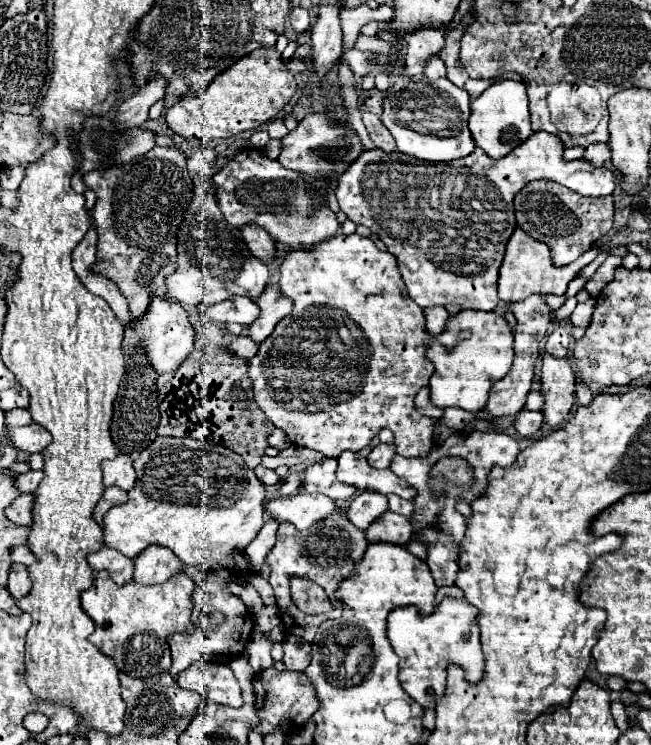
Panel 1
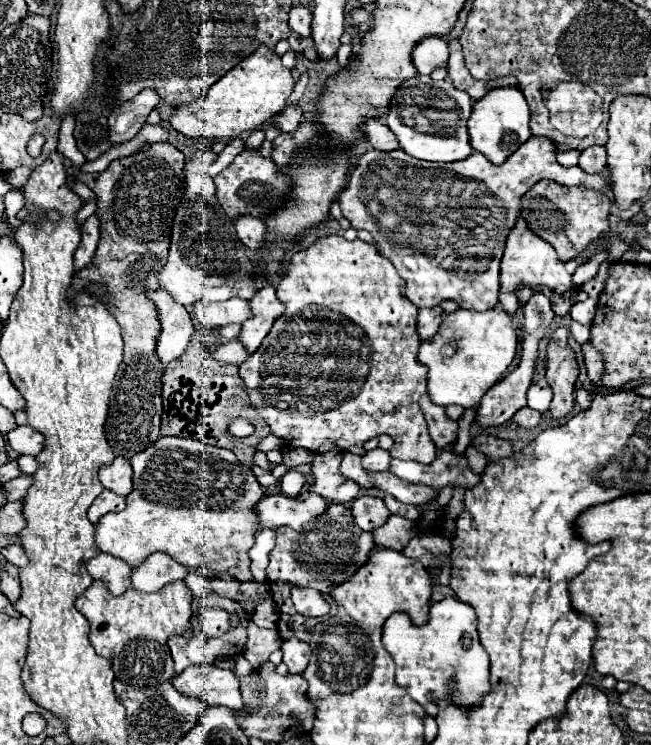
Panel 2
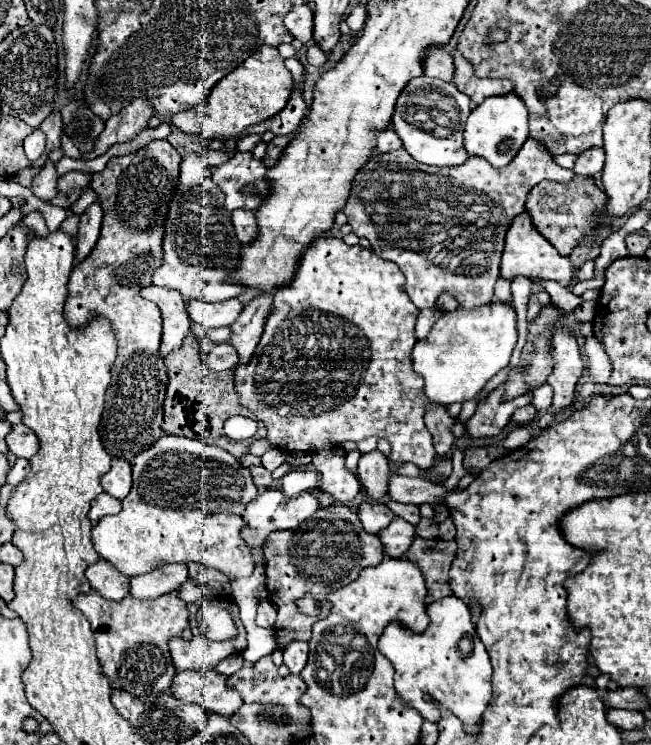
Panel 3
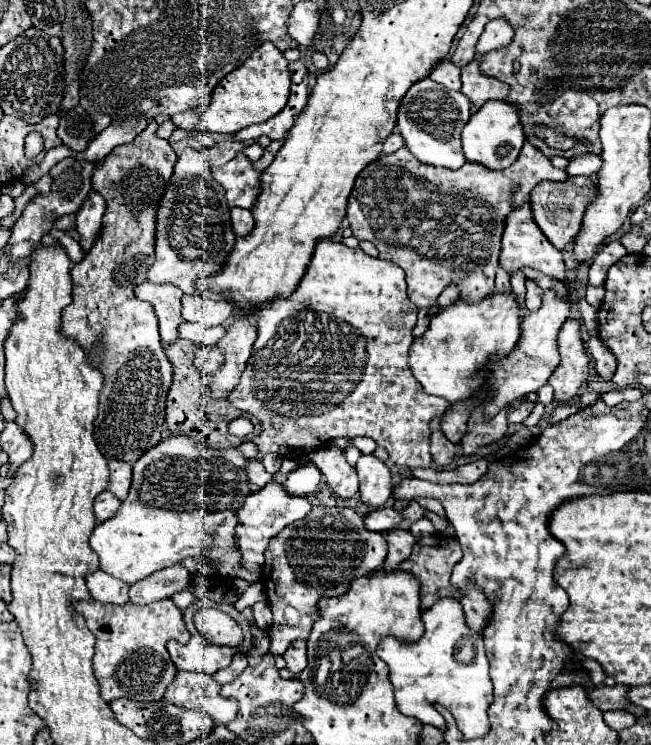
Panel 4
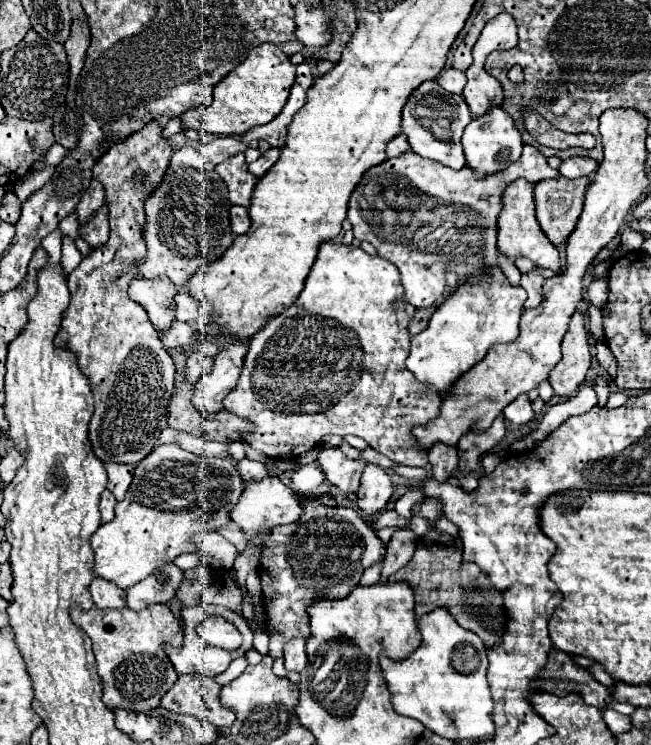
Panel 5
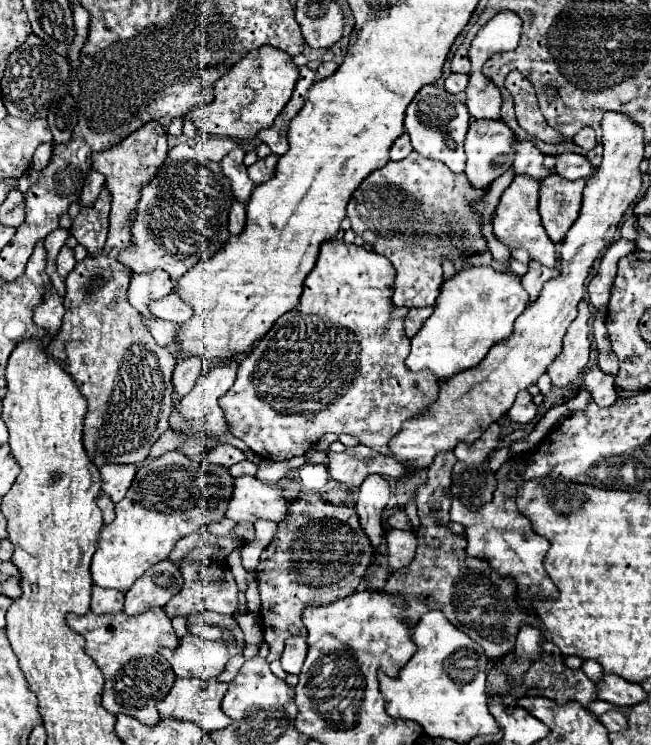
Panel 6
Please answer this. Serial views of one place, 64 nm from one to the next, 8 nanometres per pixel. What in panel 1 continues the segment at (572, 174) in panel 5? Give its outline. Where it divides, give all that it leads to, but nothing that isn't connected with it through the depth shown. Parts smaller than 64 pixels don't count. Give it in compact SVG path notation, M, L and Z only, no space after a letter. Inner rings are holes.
M592 144L586 148L582 160L594 164L596 168L604 166L608 160L610 160L610 146L608 144Z

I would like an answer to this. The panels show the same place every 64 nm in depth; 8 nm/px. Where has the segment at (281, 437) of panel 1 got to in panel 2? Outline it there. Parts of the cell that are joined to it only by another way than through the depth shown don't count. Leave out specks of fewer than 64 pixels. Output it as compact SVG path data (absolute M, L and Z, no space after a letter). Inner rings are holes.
M269 434L267 437L261 440L261 442L256 447L258 452L268 452L271 450L282 450L286 444L284 444L284 440L274 436L273 434Z

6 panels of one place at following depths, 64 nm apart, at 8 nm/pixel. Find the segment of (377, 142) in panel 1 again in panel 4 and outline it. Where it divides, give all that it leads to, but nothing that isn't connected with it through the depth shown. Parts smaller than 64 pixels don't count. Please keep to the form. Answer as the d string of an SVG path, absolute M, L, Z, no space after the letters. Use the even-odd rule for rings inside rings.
M394 132L394 134L390 134L388 138L386 138L386 142L384 142L384 154L390 154L390 152L394 152L394 150L400 150L404 146L404 138L398 134L398 132Z

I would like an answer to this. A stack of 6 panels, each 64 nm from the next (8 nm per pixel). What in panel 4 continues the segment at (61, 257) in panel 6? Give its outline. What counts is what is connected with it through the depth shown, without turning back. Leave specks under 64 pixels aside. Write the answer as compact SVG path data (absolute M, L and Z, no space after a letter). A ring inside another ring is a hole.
M55 218L54 226L52 230L50 230L49 234L55 238L60 244L62 244L62 248L66 250L66 256L68 256L68 260L72 262L72 264L78 264L82 258L84 258L84 250L80 248L80 244L76 242L76 240L72 240L68 234L60 231L56 227L56 222L59 218Z

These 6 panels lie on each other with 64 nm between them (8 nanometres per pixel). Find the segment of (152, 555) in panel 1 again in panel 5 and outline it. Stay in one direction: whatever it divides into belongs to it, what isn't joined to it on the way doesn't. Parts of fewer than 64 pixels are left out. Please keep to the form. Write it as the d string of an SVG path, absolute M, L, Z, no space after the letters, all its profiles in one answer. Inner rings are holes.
M174 564L160 566L146 580L128 588L126 606L130 610L144 610L150 604L168 604L180 588L184 574Z

